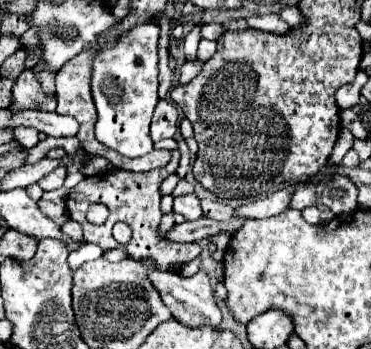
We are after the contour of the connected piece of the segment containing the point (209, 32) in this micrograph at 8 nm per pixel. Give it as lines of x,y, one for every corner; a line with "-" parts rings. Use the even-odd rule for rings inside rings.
210,23
210,25
202,25
202,29
200,29
200,39
218,41
222,35
224,35
224,27
222,27
222,25

